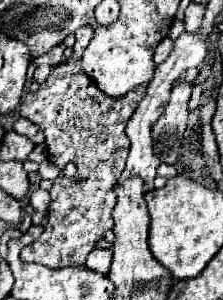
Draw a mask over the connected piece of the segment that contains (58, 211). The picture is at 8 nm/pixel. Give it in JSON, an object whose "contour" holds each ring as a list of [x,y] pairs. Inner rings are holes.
{"contour":[[[90,26],[76,30],[72,58],[54,66],[48,82],[36,92],[28,92],[20,106],[20,114],[38,124],[46,134],[48,160],[60,170],[68,162],[74,162],[78,168],[74,178],[58,176],[54,180],[48,224],[44,226],[42,236],[20,252],[24,262],[38,262],[48,268],[82,266],[88,252],[104,240],[104,232],[112,230],[112,208],[116,206],[114,184],[122,174],[128,156],[128,136],[124,128],[146,92],[146,86],[136,86],[120,98],[106,96],[80,66],[82,46],[88,46],[90,38]]]}

